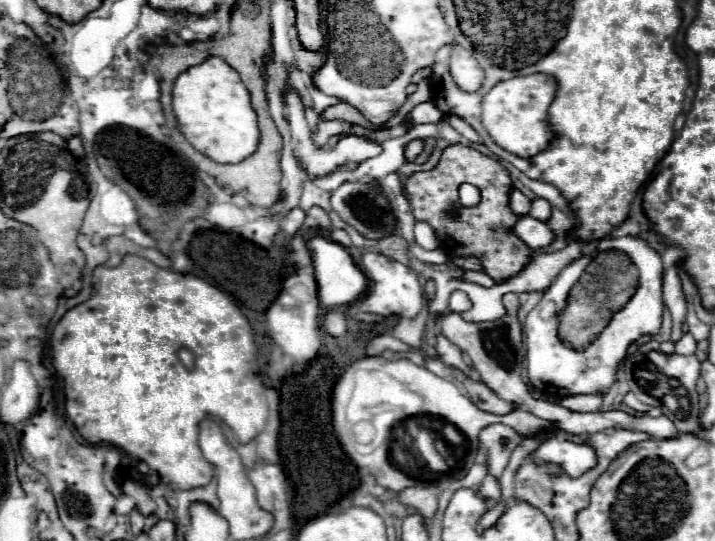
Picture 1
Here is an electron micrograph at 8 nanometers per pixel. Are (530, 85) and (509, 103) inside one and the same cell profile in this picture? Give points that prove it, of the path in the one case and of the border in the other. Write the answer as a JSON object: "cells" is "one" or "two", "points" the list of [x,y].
{"cells":"one","points":[[517,90]]}

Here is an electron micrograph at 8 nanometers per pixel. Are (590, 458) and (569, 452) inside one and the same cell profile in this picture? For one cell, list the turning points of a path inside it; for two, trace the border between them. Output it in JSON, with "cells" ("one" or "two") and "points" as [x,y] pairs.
{"cells":"one","points":[[580,458]]}

